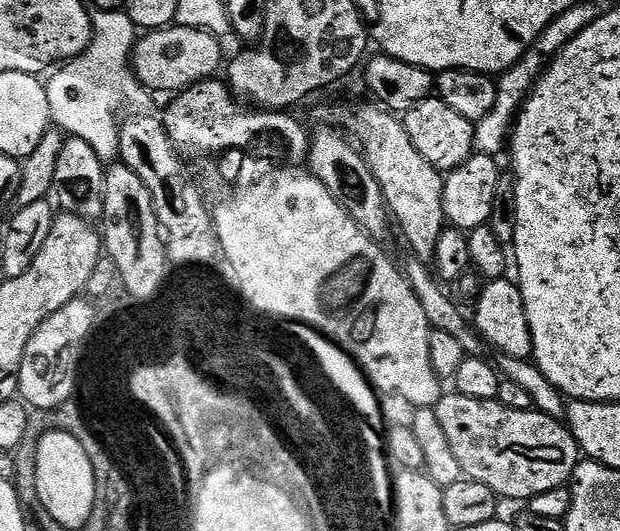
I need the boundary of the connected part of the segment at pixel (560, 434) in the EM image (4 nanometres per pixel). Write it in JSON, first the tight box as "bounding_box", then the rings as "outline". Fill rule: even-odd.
{"bounding_box":[434,391,582,502],"outline":[[[455,391],[445,392],[434,406],[438,423],[442,423],[442,431],[450,443],[450,451],[454,451],[454,459],[458,459],[461,474],[467,480],[486,483],[497,498],[509,497],[512,501],[531,502],[533,497],[546,491],[567,486],[572,479],[572,472],[582,460],[580,447],[577,445],[567,424],[557,418],[548,417],[535,408],[526,411],[514,411],[500,404],[499,400],[483,401],[470,399]]]}

